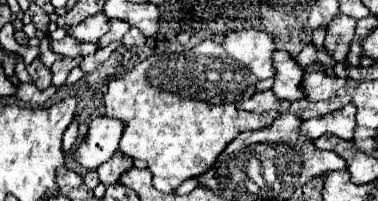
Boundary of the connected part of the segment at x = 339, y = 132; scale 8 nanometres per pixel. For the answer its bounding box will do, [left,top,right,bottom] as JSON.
[299,104,355,140]

